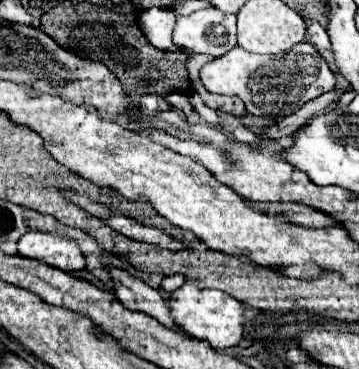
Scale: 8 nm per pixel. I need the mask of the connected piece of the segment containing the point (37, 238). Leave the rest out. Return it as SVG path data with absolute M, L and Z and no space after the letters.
M27 231L17 243L19 255L43 261L57 269L81 271L85 269L85 259L79 243L69 237L61 237L45 231Z

